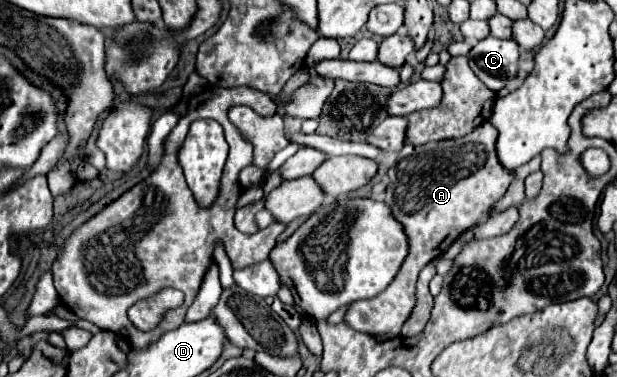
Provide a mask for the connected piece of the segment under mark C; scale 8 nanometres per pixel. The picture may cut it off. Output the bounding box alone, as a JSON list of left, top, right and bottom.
[467,36,519,92]

